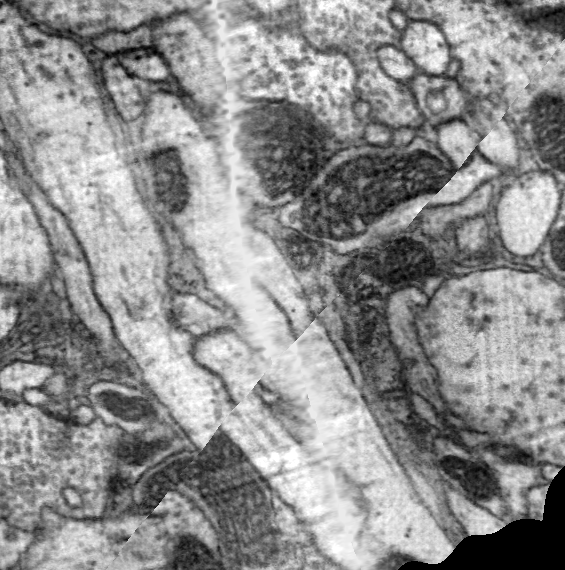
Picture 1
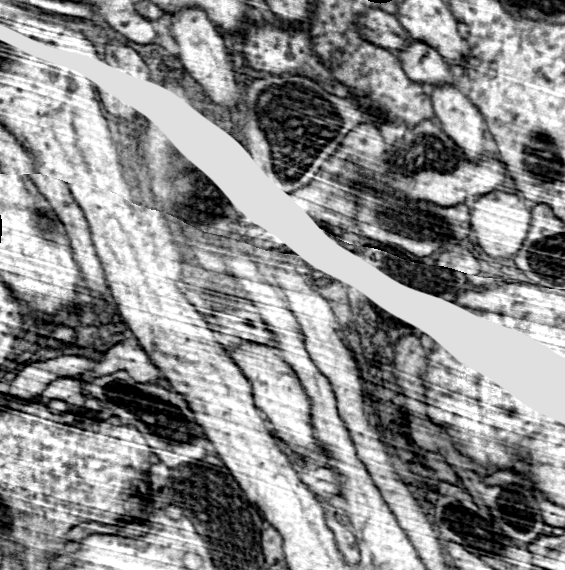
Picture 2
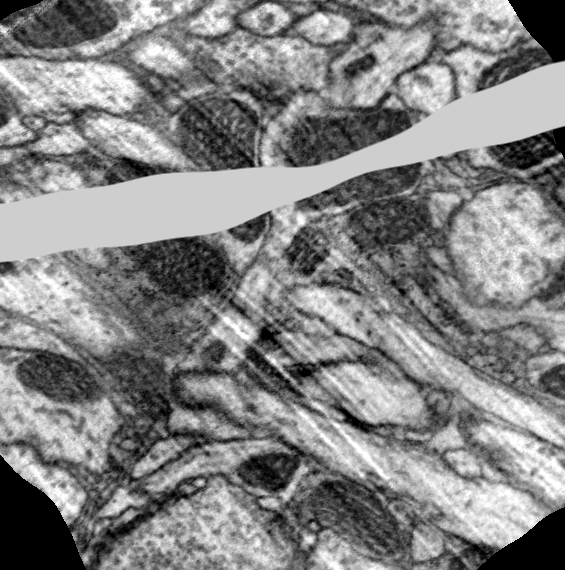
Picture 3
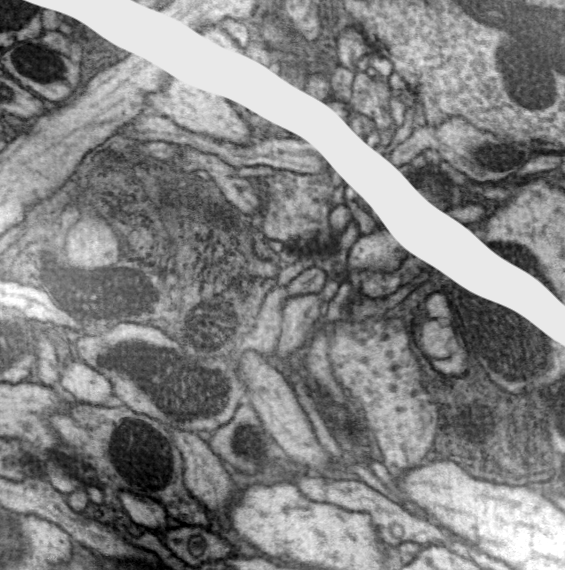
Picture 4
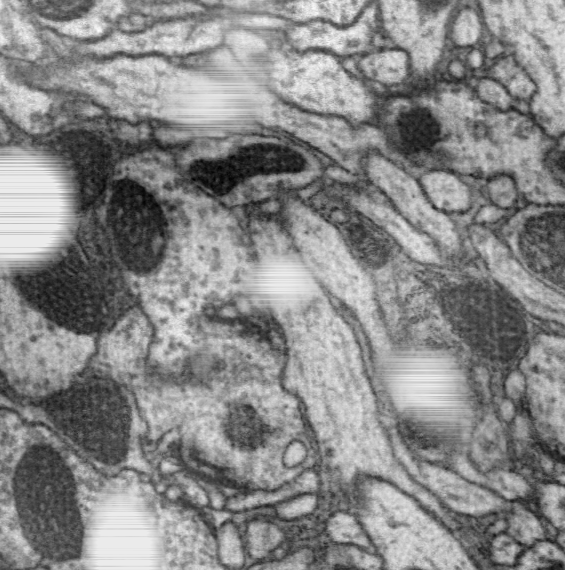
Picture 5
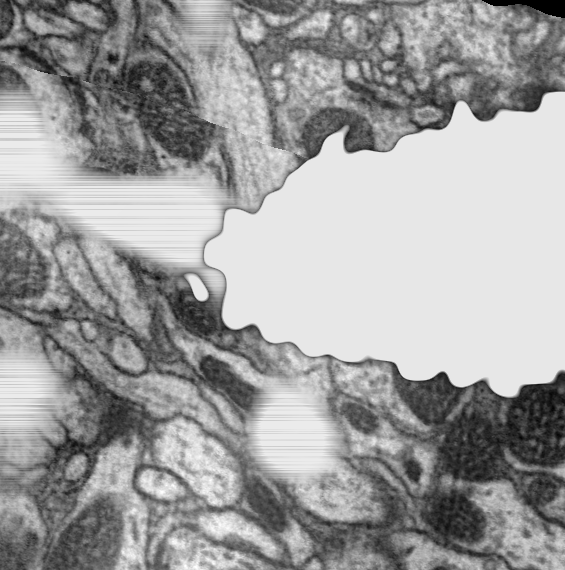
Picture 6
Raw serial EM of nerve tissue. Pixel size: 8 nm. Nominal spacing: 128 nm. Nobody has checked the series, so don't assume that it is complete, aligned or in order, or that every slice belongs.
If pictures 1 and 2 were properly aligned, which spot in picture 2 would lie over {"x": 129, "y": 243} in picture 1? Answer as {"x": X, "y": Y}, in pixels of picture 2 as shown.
{"x": 142, "y": 242}

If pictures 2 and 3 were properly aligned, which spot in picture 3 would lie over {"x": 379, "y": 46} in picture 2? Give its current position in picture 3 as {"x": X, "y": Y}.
{"x": 242, "y": 28}

